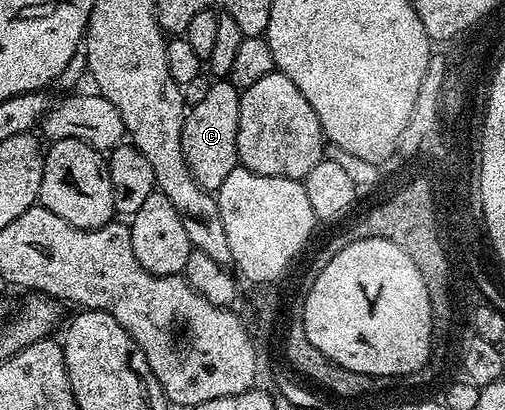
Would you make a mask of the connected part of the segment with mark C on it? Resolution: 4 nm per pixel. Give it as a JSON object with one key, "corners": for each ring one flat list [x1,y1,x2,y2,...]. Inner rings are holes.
{"corners":[[229,81,211,82,204,101,193,104,186,112,182,126,182,148,190,172,205,191,216,193,224,185,224,177,239,166,236,129,240,121,240,92]]}

